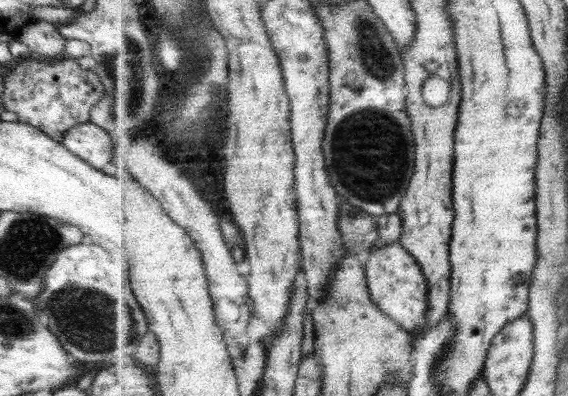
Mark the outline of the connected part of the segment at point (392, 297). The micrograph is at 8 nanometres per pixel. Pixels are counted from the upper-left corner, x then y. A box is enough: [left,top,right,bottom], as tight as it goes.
[363,243,428,332]

